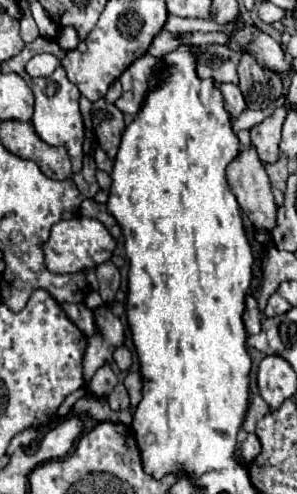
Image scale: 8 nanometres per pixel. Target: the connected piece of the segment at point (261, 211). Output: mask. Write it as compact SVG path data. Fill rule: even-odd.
M253 148L243 150L237 160L229 164L227 180L247 218L257 228L271 232L277 226L277 206L265 166Z

